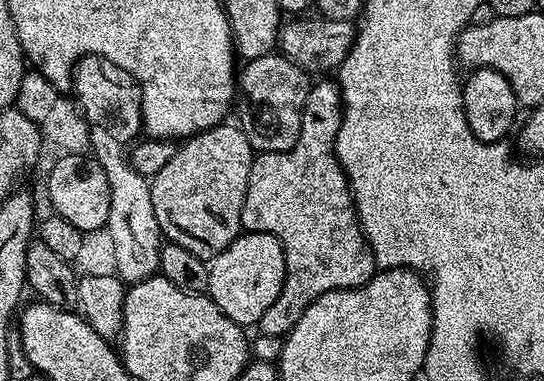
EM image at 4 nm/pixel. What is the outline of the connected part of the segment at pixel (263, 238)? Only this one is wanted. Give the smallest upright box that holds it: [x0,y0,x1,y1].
[208,232,286,327]

